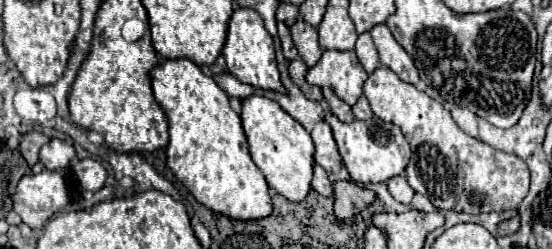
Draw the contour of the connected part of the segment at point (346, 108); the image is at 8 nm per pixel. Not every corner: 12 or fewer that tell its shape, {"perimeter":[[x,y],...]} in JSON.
{"perimeter":[[322,87],[324,101],[340,121],[354,119],[352,107],[332,89]]}

